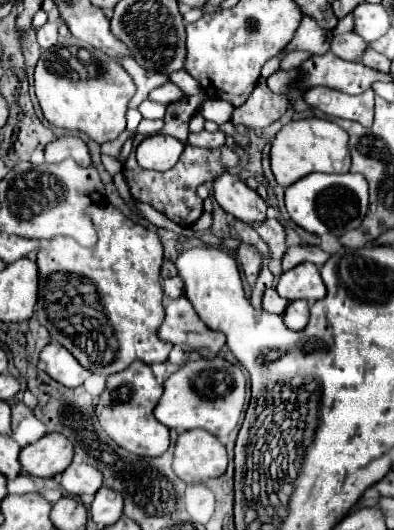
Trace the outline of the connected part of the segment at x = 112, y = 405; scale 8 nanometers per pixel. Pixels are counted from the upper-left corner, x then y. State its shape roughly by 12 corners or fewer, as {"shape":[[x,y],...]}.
{"shape":[[143,361],[107,379],[97,417],[123,449],[159,457],[163,393]]}

